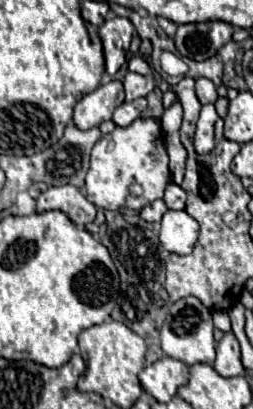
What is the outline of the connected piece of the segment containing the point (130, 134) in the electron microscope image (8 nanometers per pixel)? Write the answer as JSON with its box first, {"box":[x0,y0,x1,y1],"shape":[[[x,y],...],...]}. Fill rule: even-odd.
{"box":[85,118,171,210],"shape":[[[139,118],[139,120],[133,120],[127,128],[115,126],[113,132],[101,136],[101,140],[95,144],[95,148],[91,152],[91,164],[89,164],[87,180],[85,180],[85,184],[87,184],[87,200],[93,202],[97,208],[103,208],[103,210],[121,210],[121,208],[141,210],[143,206],[151,204],[153,200],[163,198],[163,192],[165,192],[169,182],[171,182],[169,158],[167,158],[165,140],[163,140],[163,134],[161,134],[161,122],[157,118]],[[133,184],[141,186],[139,196],[129,194],[129,188]]]}

